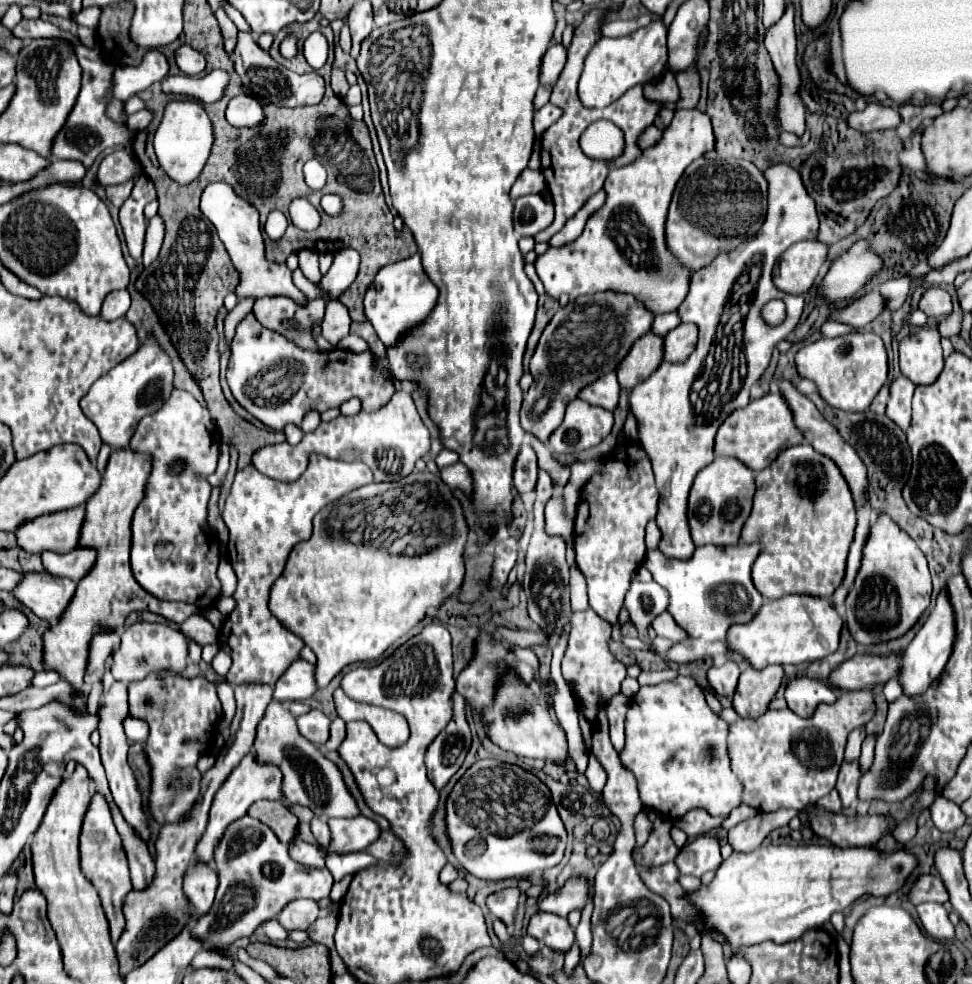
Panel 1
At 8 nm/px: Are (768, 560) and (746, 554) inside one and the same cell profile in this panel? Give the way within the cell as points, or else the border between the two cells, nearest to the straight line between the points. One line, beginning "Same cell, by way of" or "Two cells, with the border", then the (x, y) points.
Two cells, with the border (740, 542), (758, 543), (760, 545), (760, 553), (752, 566), (751, 577), (756, 590), (765, 599)

